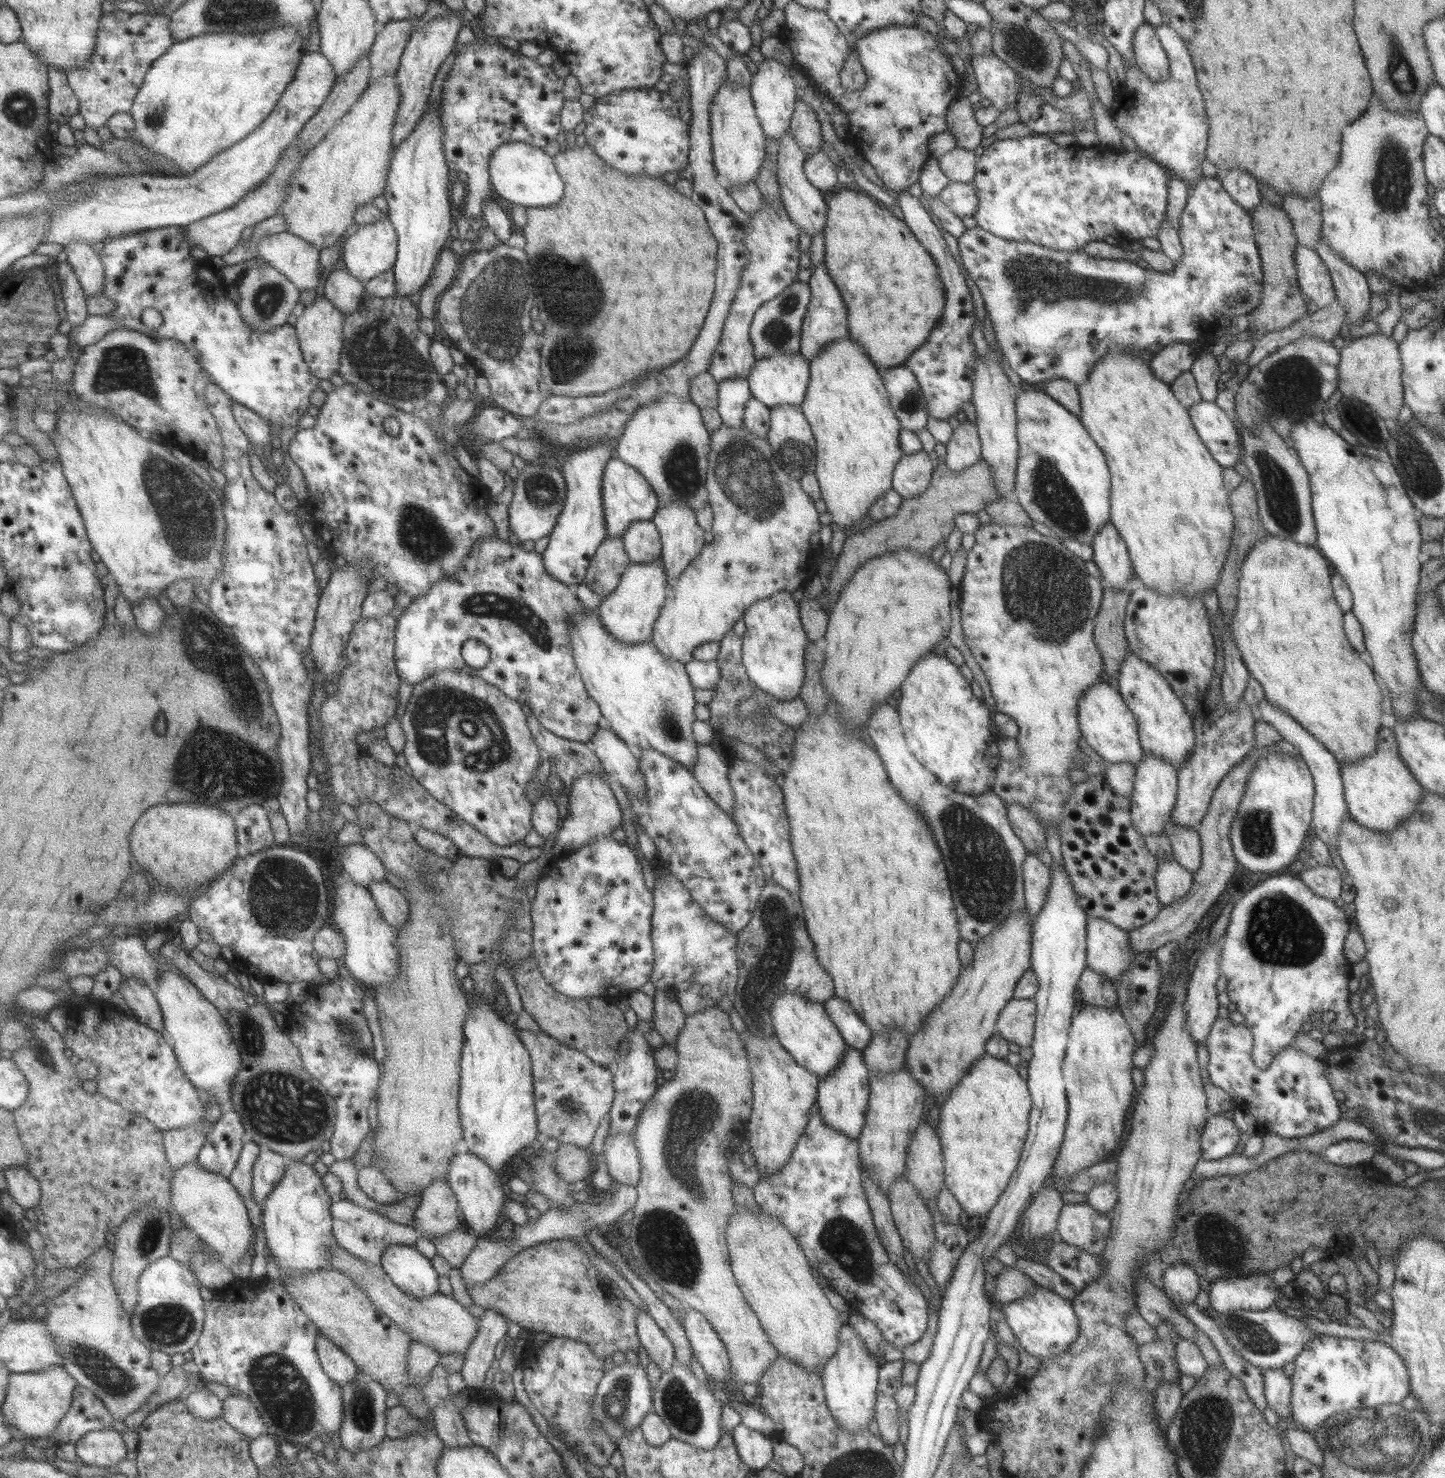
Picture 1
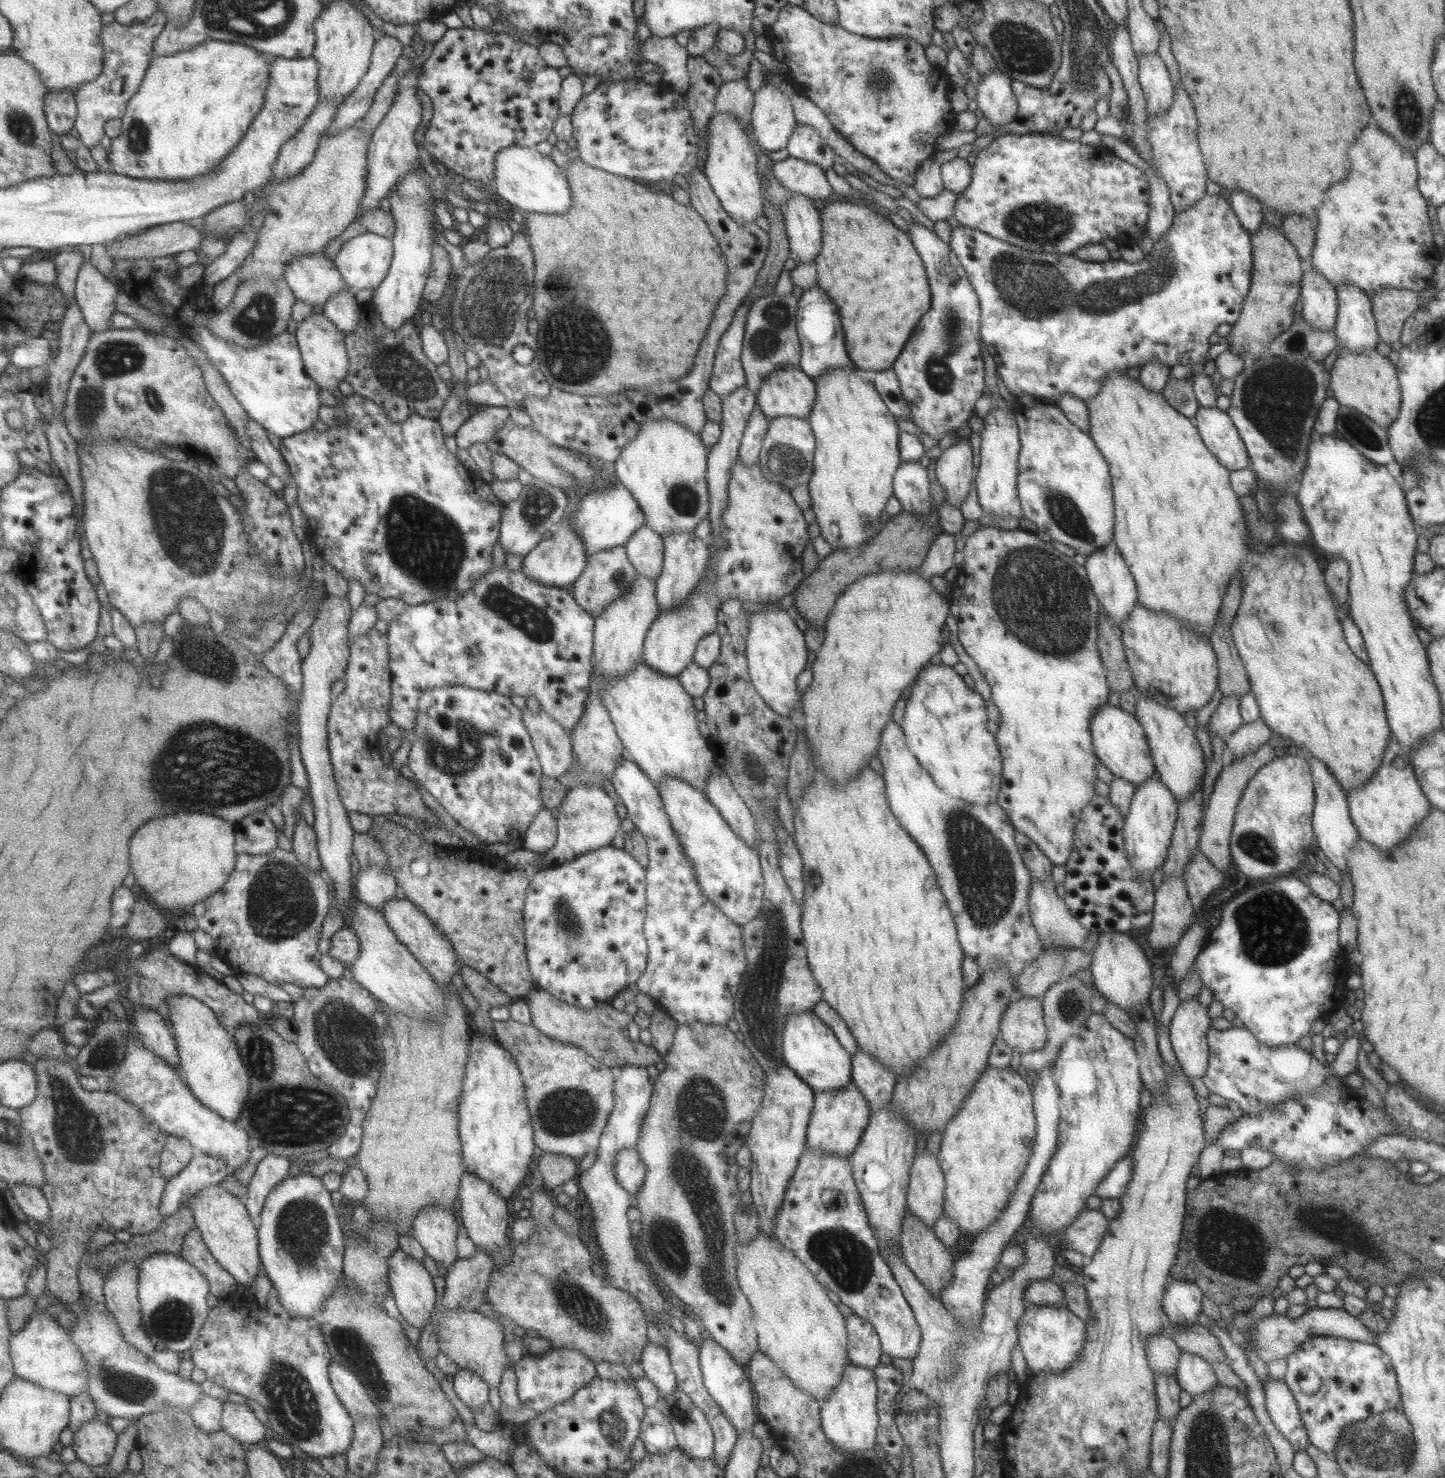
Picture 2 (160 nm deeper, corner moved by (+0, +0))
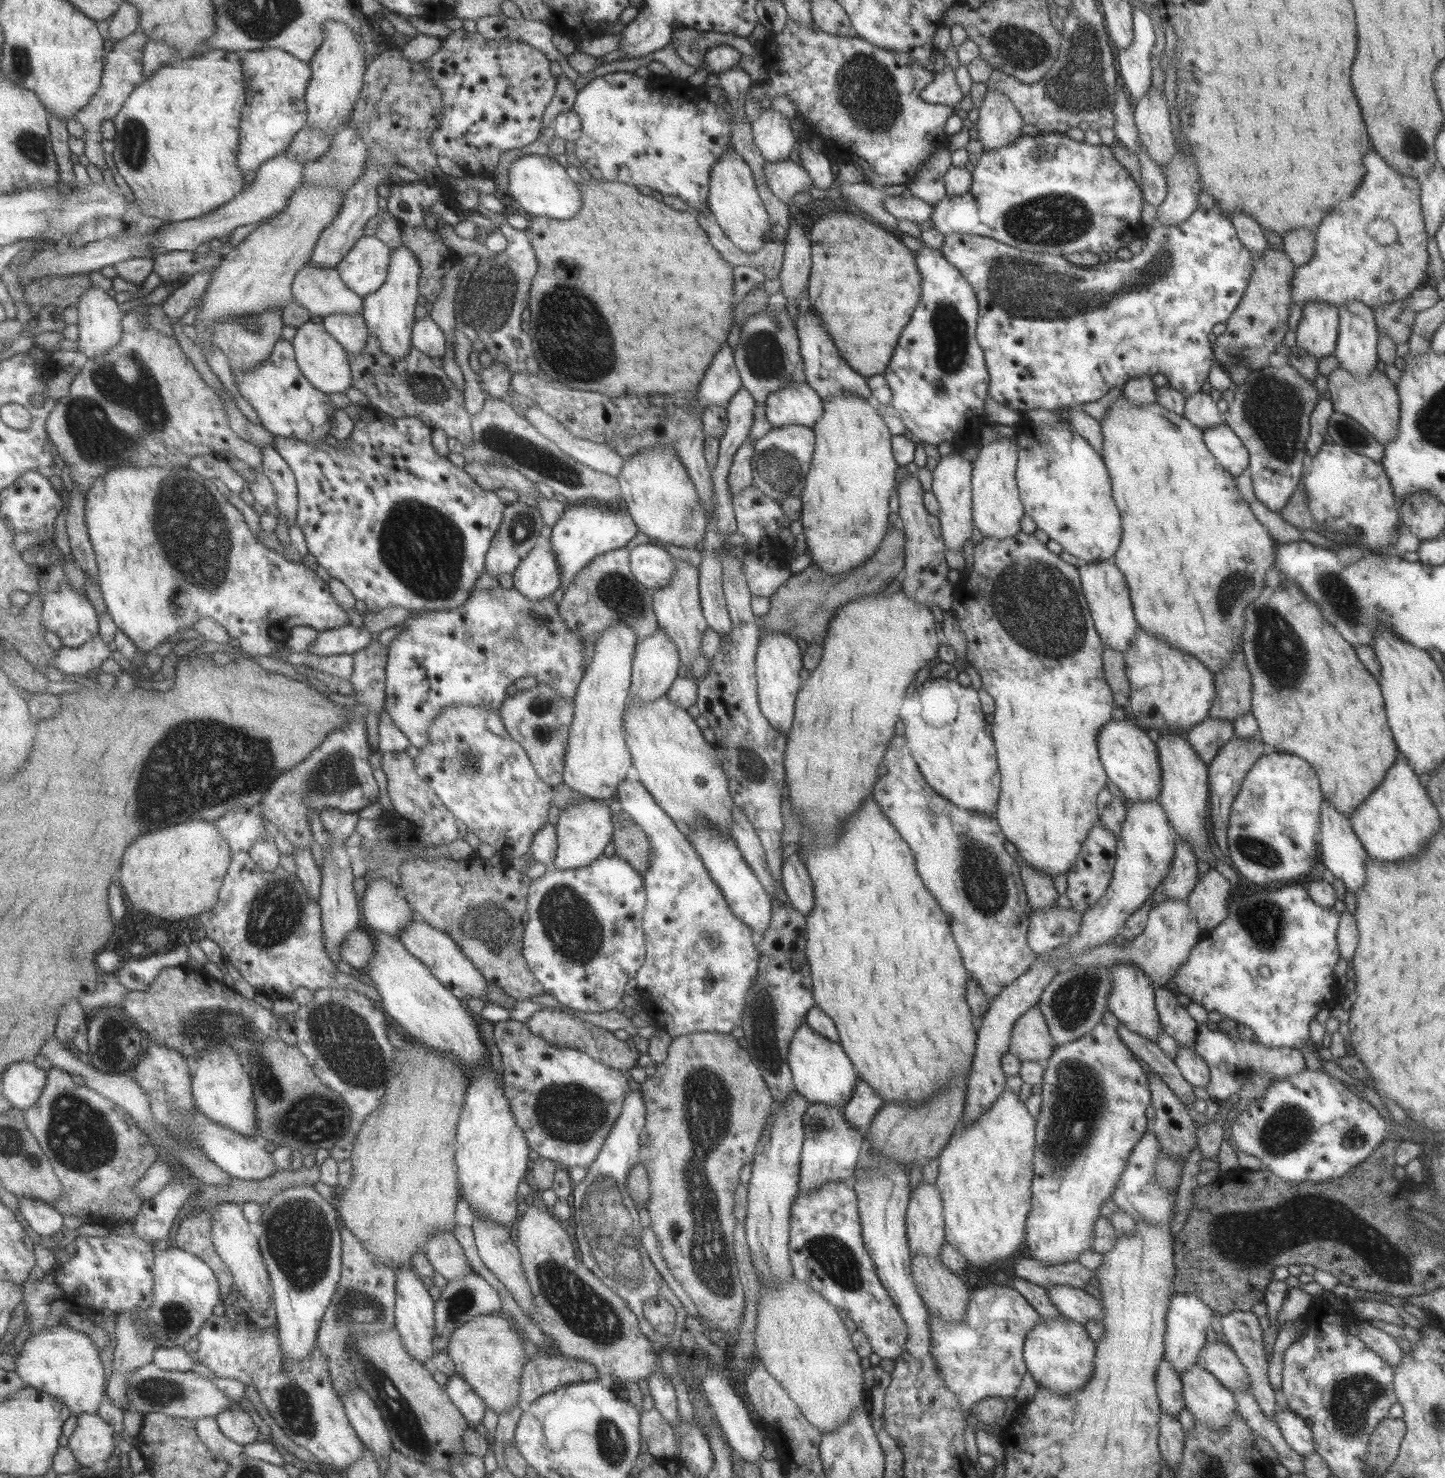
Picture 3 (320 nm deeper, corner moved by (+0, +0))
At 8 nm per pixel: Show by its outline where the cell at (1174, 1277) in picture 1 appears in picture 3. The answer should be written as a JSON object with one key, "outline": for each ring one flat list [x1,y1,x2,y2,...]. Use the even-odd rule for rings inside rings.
{"outline":[[1173,1293,1166,1312,1166,1327,1164,1337,1163,1358,1175,1374,1183,1374,1190,1366,1200,1362,1199,1356,1205,1345,1205,1330,1209,1328,1211,1316,1215,1310,1210,1309,1200,1298,1189,1293]]}

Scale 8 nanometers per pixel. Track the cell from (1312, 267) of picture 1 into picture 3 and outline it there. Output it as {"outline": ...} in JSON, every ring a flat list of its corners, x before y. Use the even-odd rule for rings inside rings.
{"outline":[[1326,302,1302,306,1302,317,1295,331,1295,344,1317,358,1333,355,1338,333,1338,308]]}

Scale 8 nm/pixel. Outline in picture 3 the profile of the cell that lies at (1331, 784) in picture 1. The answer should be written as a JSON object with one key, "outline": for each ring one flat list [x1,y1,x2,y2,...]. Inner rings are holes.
{"outline":[[1322,800,1321,803,1319,836,1319,850,1324,868,1327,868,1334,878,1340,880,1346,890,1355,893,1356,896,1366,879,1368,856,1355,836,1348,817,1339,814,1326,800]]}

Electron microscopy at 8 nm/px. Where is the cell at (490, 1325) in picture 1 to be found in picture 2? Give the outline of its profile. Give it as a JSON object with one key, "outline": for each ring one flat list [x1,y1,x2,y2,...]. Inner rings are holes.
{"outline":[[466,1368,458,1369,452,1375,451,1387,457,1398,471,1411,482,1408,488,1402,490,1386,483,1382,474,1372]]}

